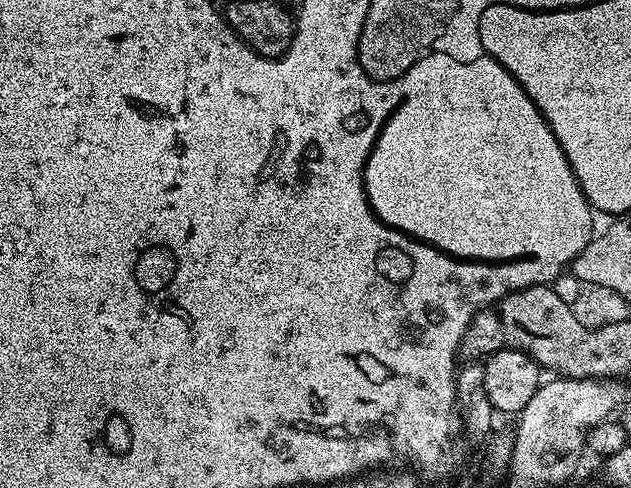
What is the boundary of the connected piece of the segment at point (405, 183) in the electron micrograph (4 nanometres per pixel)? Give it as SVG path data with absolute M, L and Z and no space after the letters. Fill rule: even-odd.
M479 55L471 58L469 63L465 59L442 59L437 64L439 68L447 71L447 75L433 75L430 71L418 71L412 75L412 86L410 94L394 111L393 115L386 120L382 131L378 135L370 155L366 159L366 170L364 172L364 186L366 197L370 201L370 207L375 215L387 223L389 227L395 227L397 231L403 231L414 239L436 247L447 255L453 255L455 259L469 259L471 261L485 261L488 263L500 263L507 259L523 259L526 255L532 257L544 257L548 261L558 263L565 260L569 251L567 246L558 247L557 239L566 244L574 244L585 231L588 216L586 216L586 203L580 201L582 187L579 185L574 170L571 169L569 161L564 157L552 129L547 125L546 119L531 103L528 93L512 76L503 71L502 66L489 55ZM466 66L478 71L478 75L469 75ZM458 87L478 87L478 95L486 99L482 104L469 103L466 99L458 99ZM477 127L483 127L486 135L491 139L490 148L487 151L466 151L466 143L462 138L467 135L474 139L478 135Z

